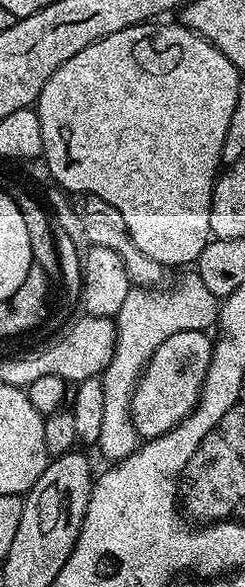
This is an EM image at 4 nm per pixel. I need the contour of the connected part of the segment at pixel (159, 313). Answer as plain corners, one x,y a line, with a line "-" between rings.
197,275
176,282
171,289
166,288
131,287
116,318
118,335
114,355
106,370
100,374
104,391
104,416
97,443
97,448
102,449
110,463
121,461
139,448
140,438
130,418
130,404
136,383
146,370
156,347
160,347
168,335
176,335
176,331
205,330
206,320
212,317
210,304
215,298

